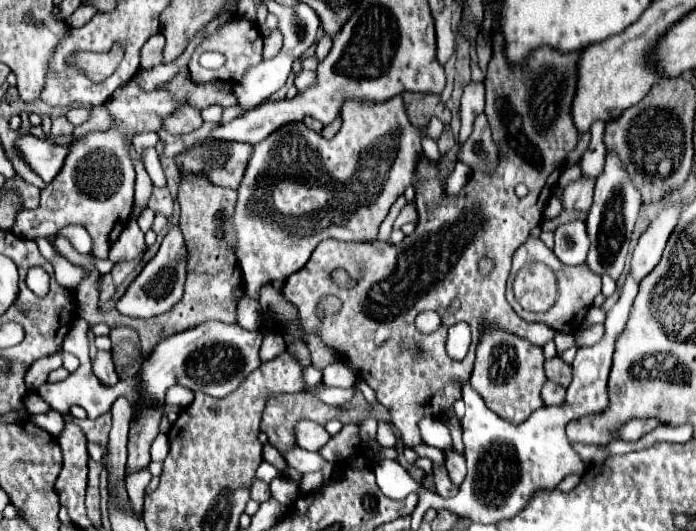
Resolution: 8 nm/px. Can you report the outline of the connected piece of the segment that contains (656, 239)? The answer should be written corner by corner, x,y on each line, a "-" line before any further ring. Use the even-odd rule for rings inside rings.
678,206
662,208
658,216
652,220
652,224
648,226
648,230
640,236
630,262
630,274
636,282
642,282
644,276
648,276
660,262
666,240
676,226
678,214
680,214

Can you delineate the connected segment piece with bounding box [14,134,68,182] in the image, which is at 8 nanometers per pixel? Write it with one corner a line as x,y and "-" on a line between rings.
32,134
28,136
20,136
16,140
16,150
20,154
20,158
44,180
44,182
52,182
52,178
58,174
58,170
62,168
62,162
68,154
68,150
64,146
54,146
48,140
36,138

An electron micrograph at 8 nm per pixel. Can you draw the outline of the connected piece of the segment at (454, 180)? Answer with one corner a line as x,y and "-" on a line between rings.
460,160
456,161
455,167
447,180
447,191
450,195
456,195
468,181
471,168

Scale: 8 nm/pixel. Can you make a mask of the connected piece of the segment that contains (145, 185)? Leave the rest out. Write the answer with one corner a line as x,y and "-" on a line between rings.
136,162
136,200
134,200
134,208
138,212
144,212
148,208
148,200
152,196
152,180
150,176
146,174
144,166
140,162

